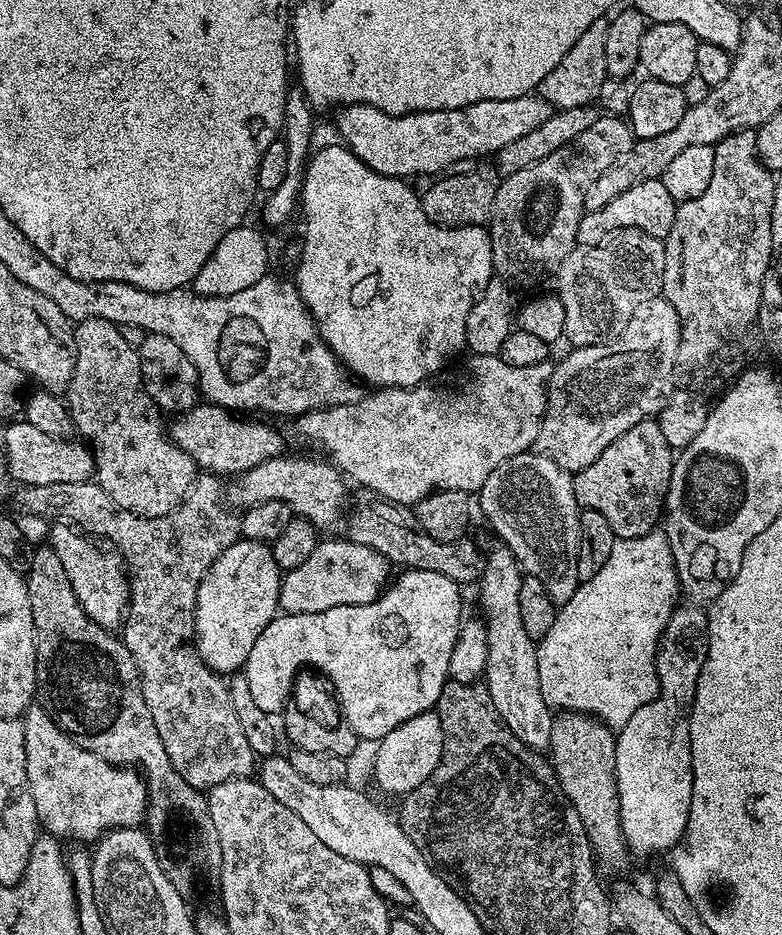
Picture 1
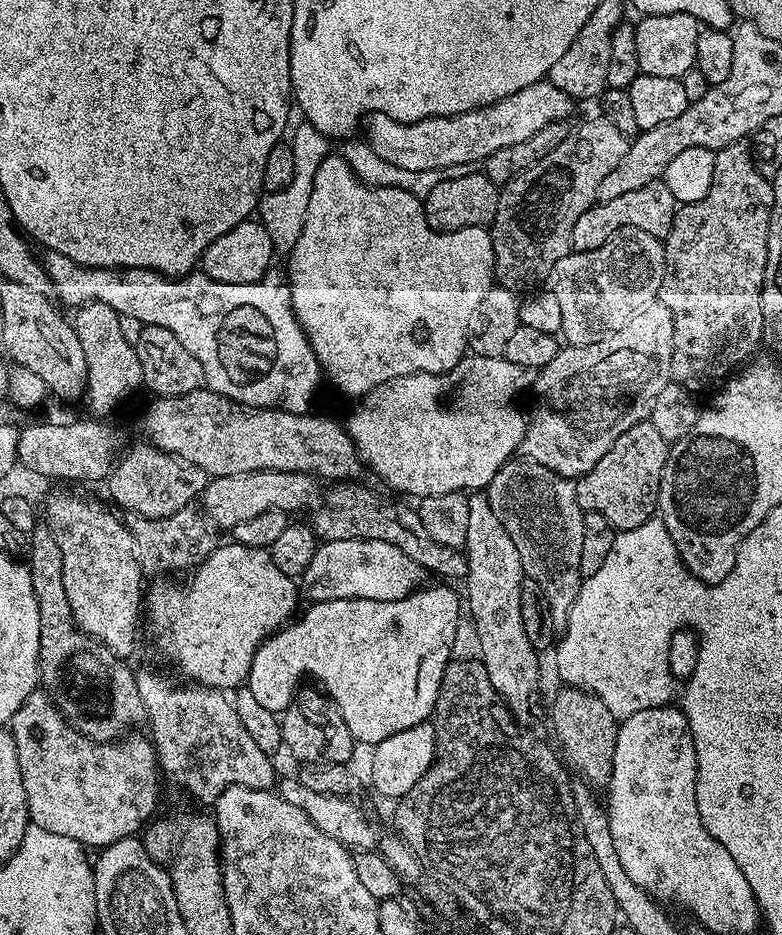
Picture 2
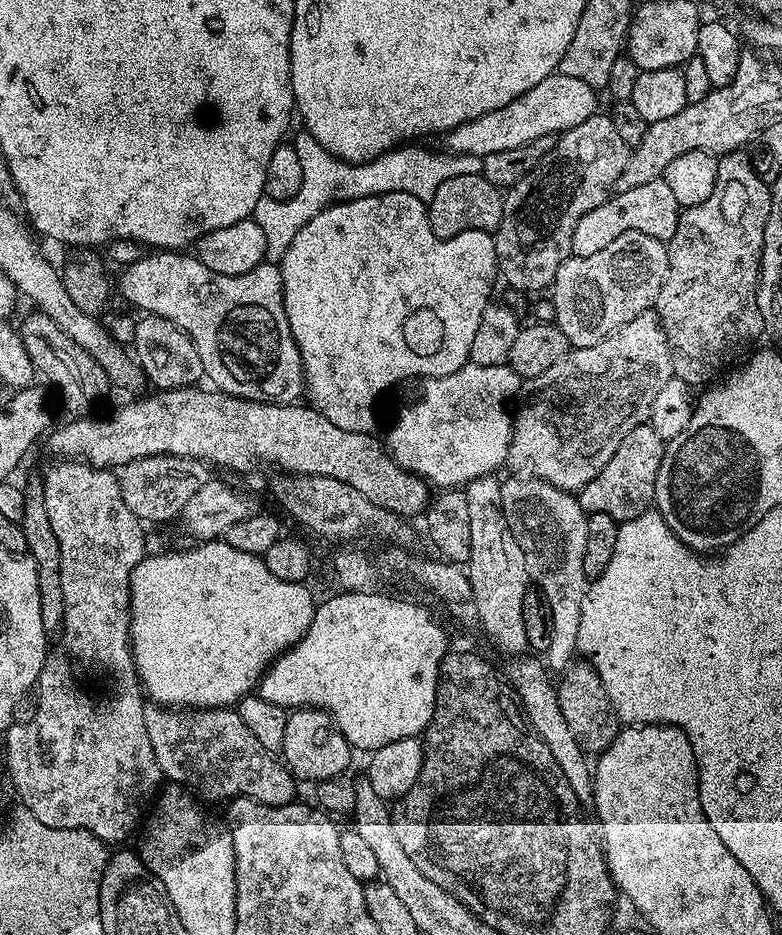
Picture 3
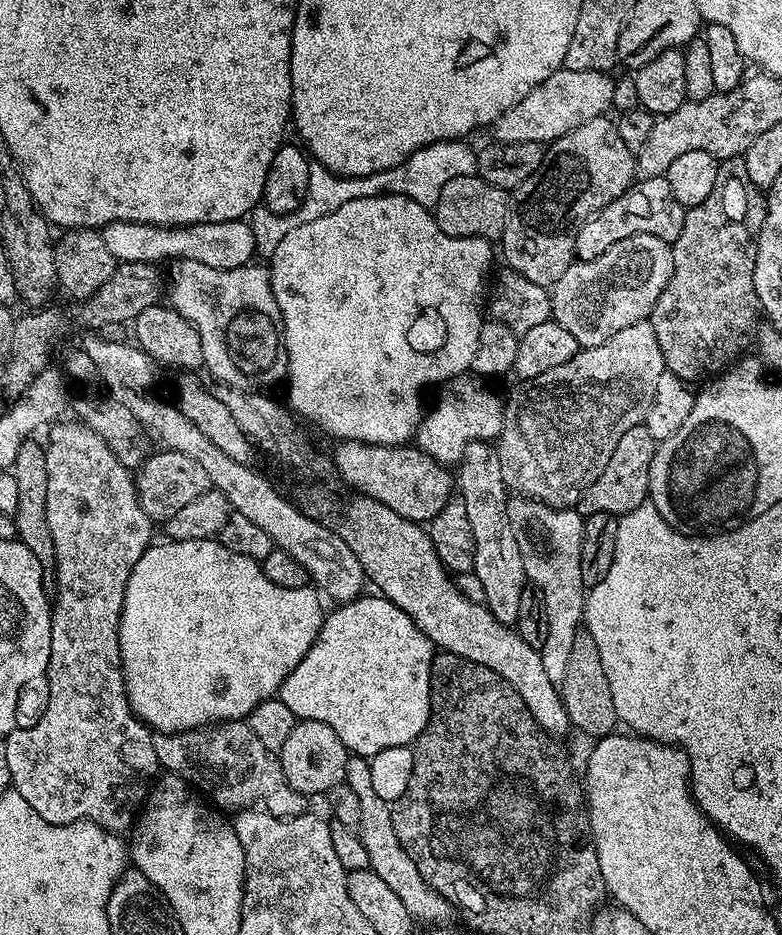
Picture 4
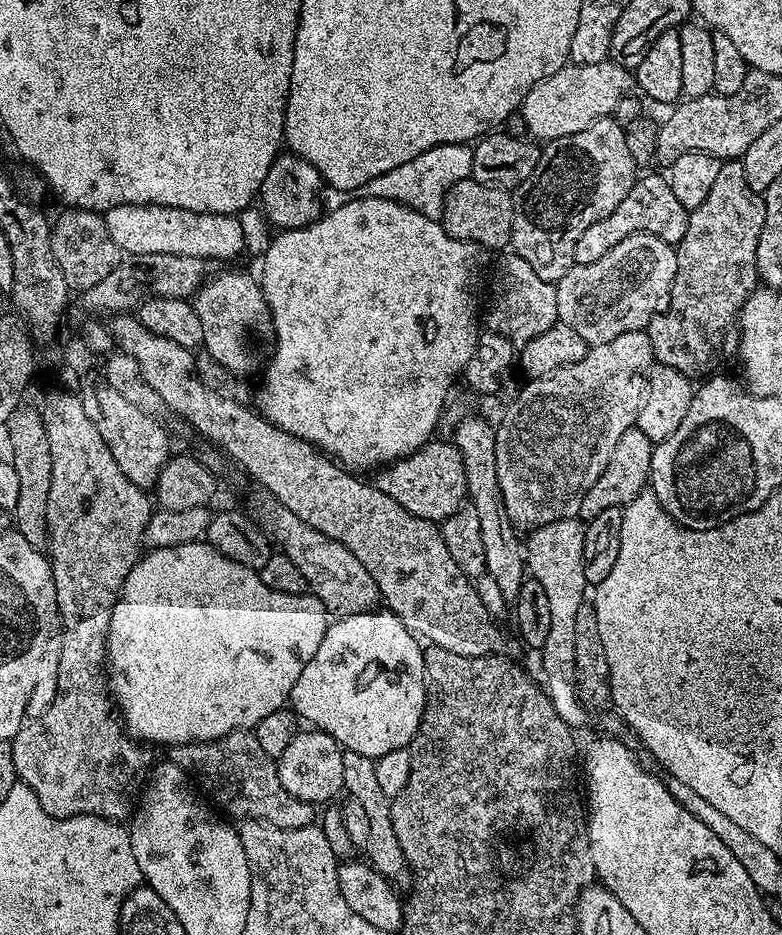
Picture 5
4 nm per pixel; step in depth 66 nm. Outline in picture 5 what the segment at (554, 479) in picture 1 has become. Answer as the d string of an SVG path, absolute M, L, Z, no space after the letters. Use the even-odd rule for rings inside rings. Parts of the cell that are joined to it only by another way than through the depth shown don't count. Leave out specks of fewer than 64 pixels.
M579 519L555 520L533 528L526 536L526 568L531 579L542 582L550 606L550 631L546 642L539 649L540 664L544 667L542 687L548 693L558 718L569 726L577 726L584 720L586 705L576 693L576 671L574 670L574 625L578 610L586 603L584 591L589 587L582 570L582 542L584 524ZM528 536L528 540L527 540Z

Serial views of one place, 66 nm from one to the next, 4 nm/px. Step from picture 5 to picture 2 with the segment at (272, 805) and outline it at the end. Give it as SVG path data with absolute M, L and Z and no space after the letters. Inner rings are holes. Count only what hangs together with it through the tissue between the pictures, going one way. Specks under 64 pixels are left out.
M136 672L138 694L142 698L146 725L152 731L150 741L156 749L159 770L165 777L169 776L176 784L181 784L192 796L208 802L216 801L230 786L246 786L254 790L272 790L277 787L278 775L272 765L273 757L261 750L250 738L246 726L242 726L242 718L238 718L238 710L231 699L228 700L218 688L206 688L195 682L179 682L175 684L167 680L160 672Z

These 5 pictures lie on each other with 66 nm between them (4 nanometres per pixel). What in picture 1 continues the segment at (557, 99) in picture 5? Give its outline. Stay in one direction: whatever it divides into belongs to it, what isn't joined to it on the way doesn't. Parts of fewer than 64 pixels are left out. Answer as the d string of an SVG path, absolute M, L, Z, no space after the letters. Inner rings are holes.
M539 94L501 100L483 100L474 102L470 106L462 106L458 110L411 112L405 116L391 116L381 108L372 108L369 104L346 104L335 113L337 116L334 117L334 123L339 139L367 168L372 168L383 176L432 178L463 165L460 164L463 160L472 160L475 156L491 157L498 150L502 150L502 146L530 134L530 130L535 130L537 126L542 126L542 122L546 122L546 118L550 118L553 111L552 105Z

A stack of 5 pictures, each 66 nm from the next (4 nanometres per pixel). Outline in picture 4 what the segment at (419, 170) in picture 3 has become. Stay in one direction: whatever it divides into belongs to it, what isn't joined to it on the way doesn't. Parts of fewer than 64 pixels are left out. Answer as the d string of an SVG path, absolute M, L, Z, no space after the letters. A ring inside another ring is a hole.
M459 139L443 140L437 144L420 148L398 166L369 176L335 176L326 166L315 162L309 163L310 182L306 184L306 198L302 202L302 206L298 206L298 210L288 212L285 216L279 216L277 212L272 212L263 206L252 209L250 223L254 234L256 256L271 258L274 250L278 250L278 242L282 242L282 238L286 238L286 234L290 230L294 230L306 222L314 222L314 218L319 216L334 214L334 210L338 210L338 206L358 198L391 194L410 198L421 204L423 208L435 209L438 194L442 194L442 186L446 186L446 182L450 182L450 178L477 175L477 155L475 147L472 149L468 142Z

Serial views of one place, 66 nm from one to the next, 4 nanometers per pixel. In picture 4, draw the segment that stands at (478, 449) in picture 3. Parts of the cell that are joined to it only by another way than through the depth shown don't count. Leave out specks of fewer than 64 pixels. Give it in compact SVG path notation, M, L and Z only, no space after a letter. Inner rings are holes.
M475 374L455 376L453 380L447 381L439 389L441 392L440 397L436 400L436 405L433 408L431 405L425 411L423 420L420 421L414 437L415 447L421 448L426 454L433 456L442 466L456 466L464 456L464 448L470 446L472 440L495 441L502 430L505 401L488 384L491 383L485 382Z

